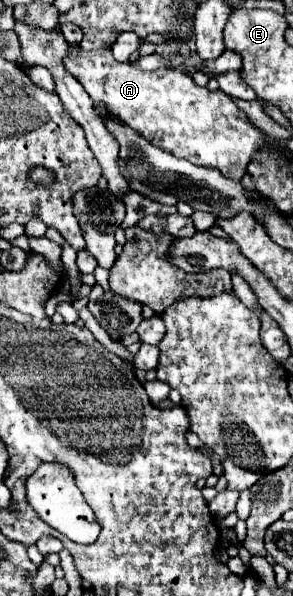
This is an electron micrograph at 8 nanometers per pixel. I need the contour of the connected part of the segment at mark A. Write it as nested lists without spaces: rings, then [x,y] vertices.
[[[94,49],[94,51],[78,51],[68,53],[64,57],[64,69],[76,77],[94,103],[102,105],[104,115],[118,119],[120,123],[134,129],[138,135],[148,139],[152,145],[160,147],[162,151],[172,153],[174,157],[188,159],[200,167],[214,167],[224,177],[240,181],[244,177],[248,159],[256,149],[260,149],[268,141],[276,141],[268,137],[264,131],[254,127],[246,115],[236,107],[236,103],[222,91],[208,91],[206,87],[198,87],[188,73],[180,69],[158,69],[158,71],[142,71],[132,63],[118,63],[110,49]]]

